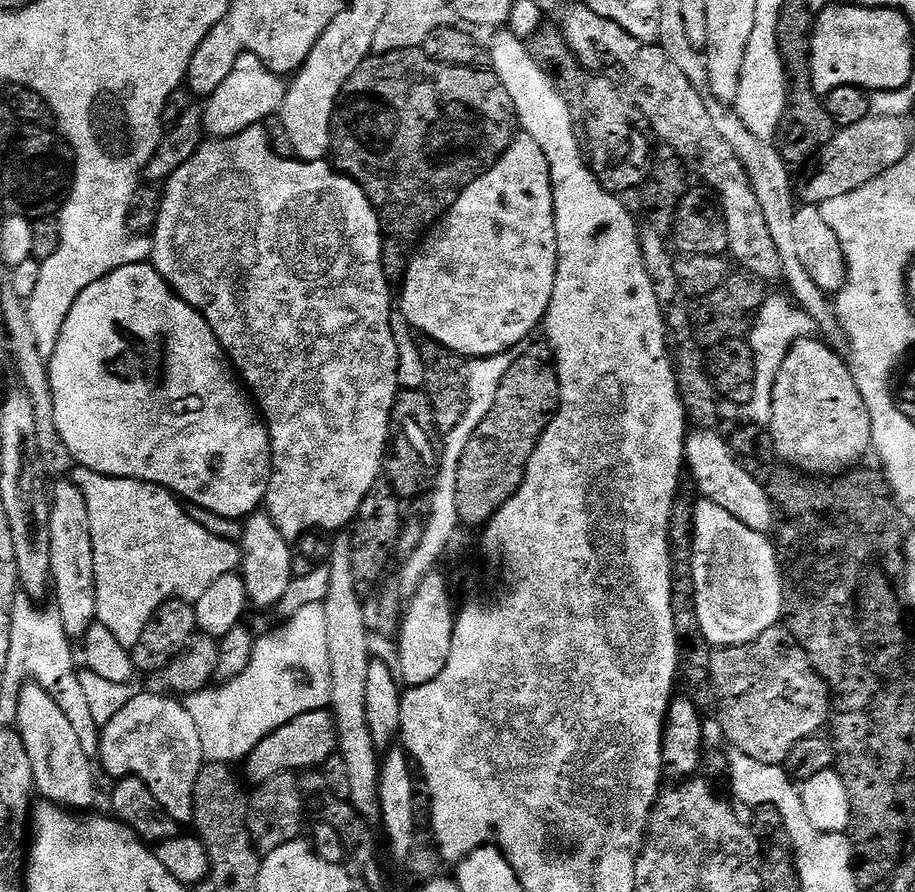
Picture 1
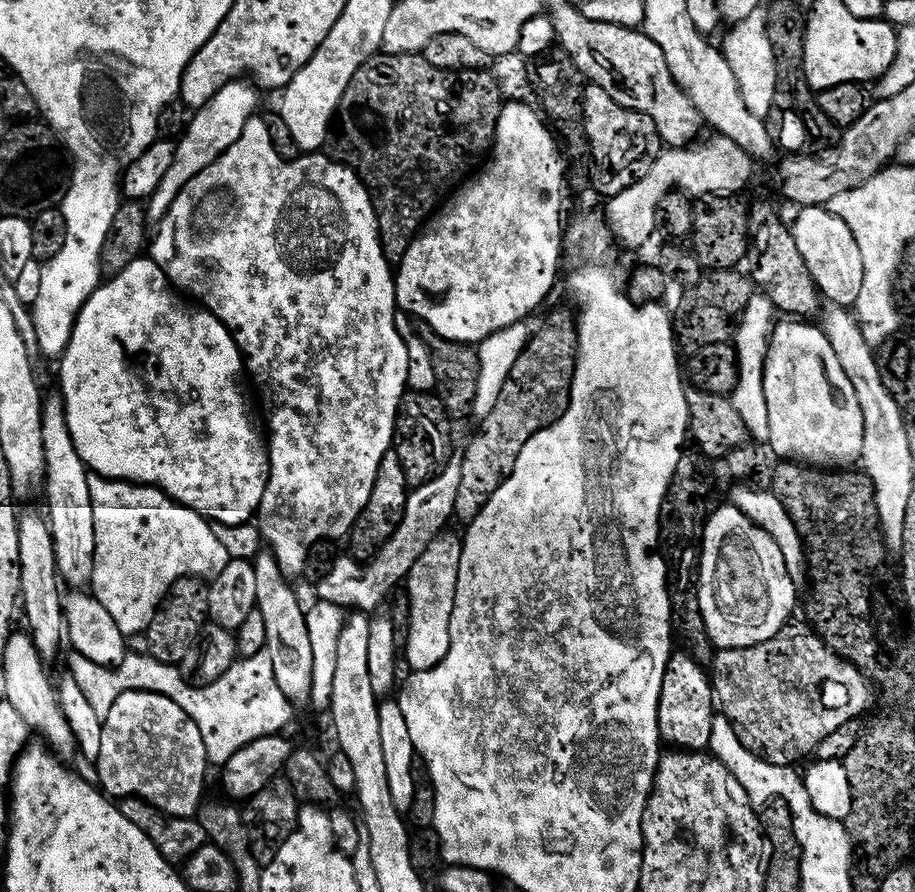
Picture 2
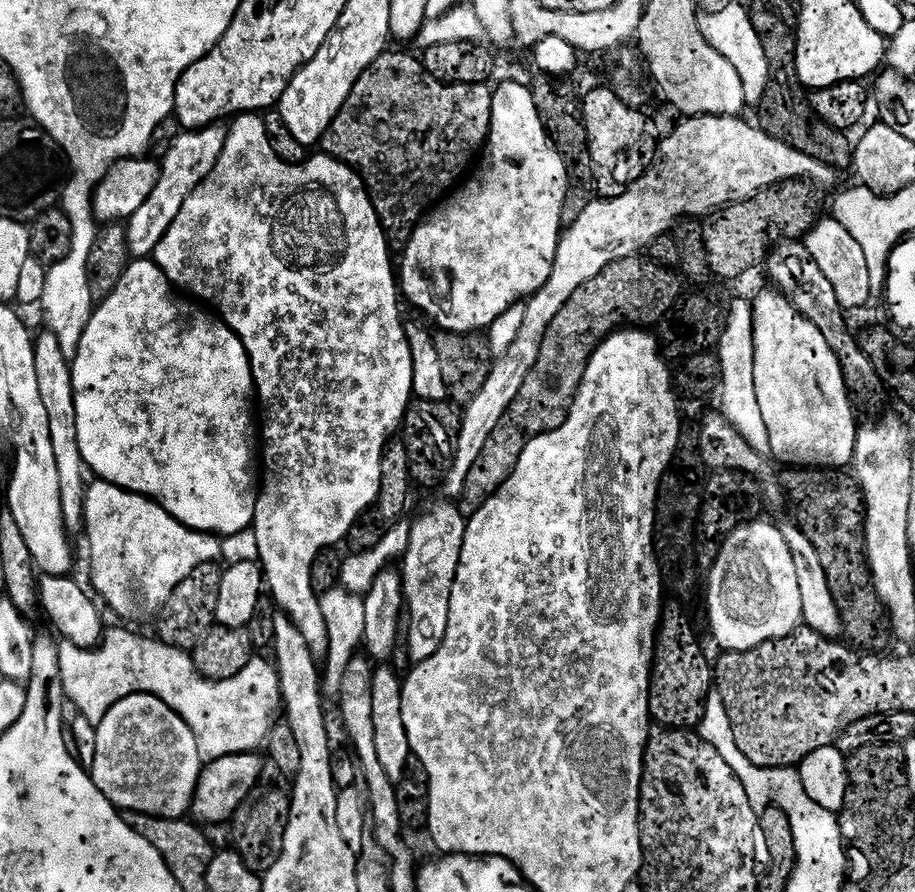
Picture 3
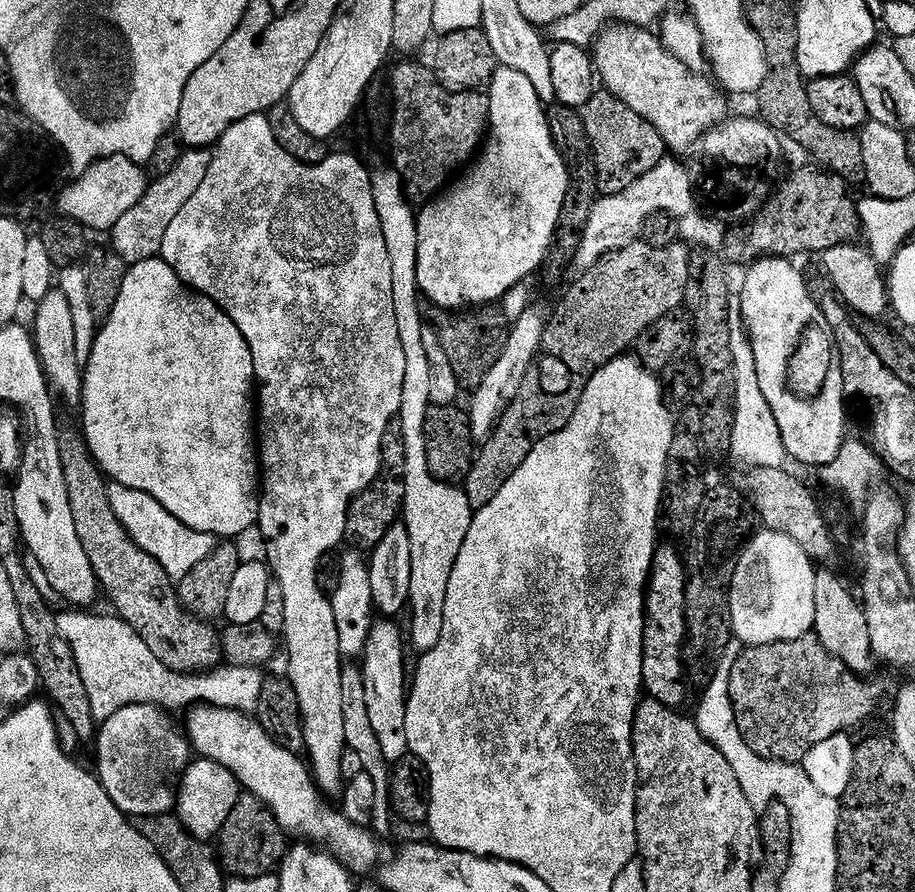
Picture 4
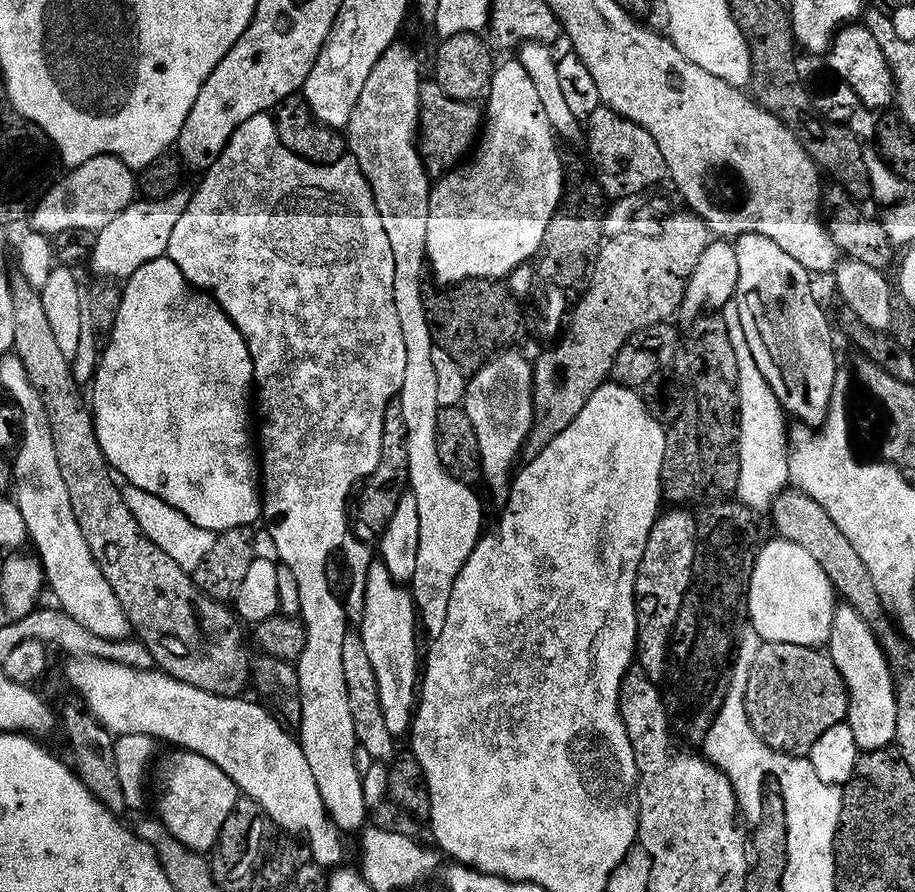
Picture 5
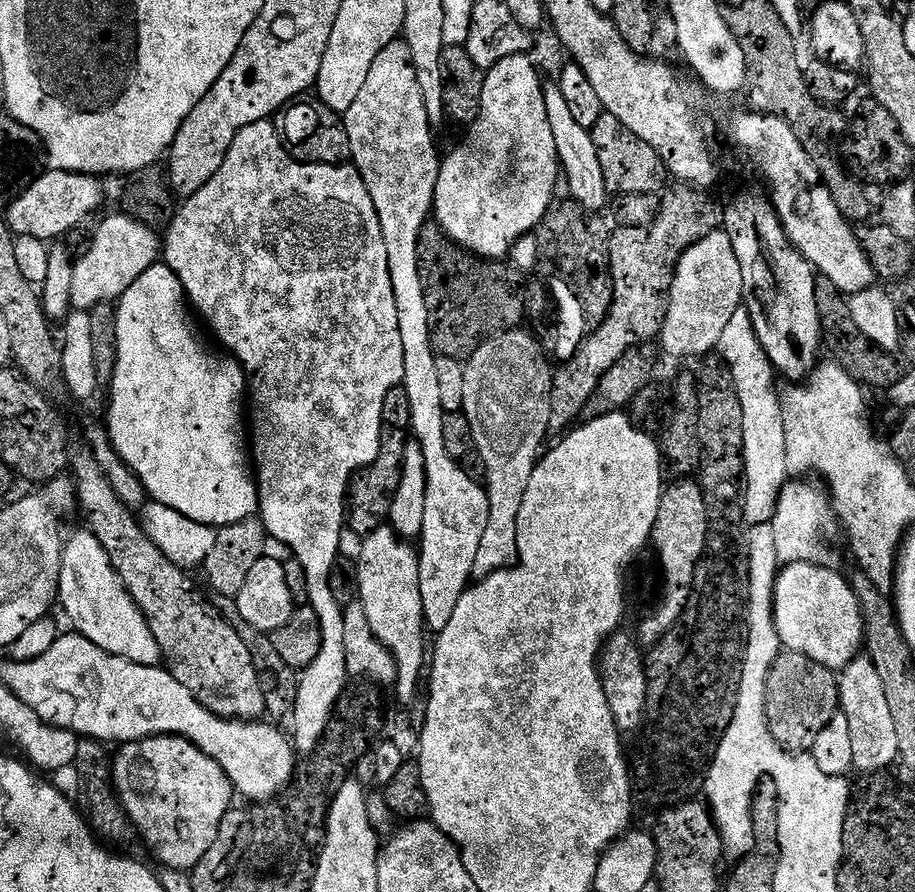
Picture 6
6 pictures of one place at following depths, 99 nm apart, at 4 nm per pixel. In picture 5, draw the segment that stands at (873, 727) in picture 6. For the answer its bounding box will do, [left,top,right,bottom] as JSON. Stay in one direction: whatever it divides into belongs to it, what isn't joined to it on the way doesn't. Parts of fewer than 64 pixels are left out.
[826,607,898,753]

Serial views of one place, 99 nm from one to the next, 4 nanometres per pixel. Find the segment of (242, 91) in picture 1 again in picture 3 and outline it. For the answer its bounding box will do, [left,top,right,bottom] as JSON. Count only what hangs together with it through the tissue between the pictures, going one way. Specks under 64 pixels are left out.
[126,124,227,258]

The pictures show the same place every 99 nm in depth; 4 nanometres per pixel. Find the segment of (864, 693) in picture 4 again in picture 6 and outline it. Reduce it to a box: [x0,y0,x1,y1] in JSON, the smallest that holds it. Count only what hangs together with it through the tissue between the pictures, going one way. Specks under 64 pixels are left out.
[768,651,840,754]

